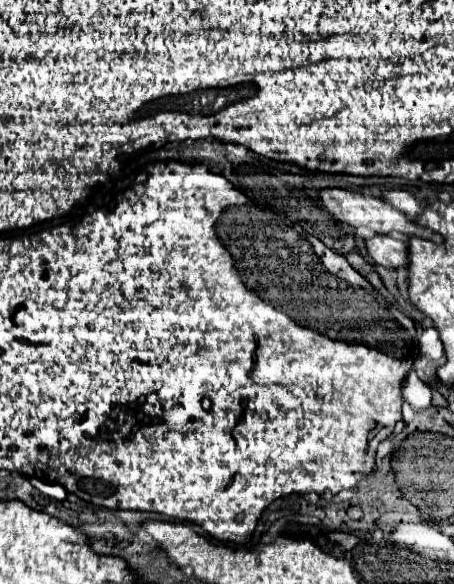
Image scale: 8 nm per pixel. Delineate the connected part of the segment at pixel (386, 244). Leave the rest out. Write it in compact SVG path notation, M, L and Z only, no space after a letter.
M377 235L373 239L365 241L369 257L373 263L389 267L389 269L399 269L409 265L409 247L407 241L401 241L399 237L393 235Z

